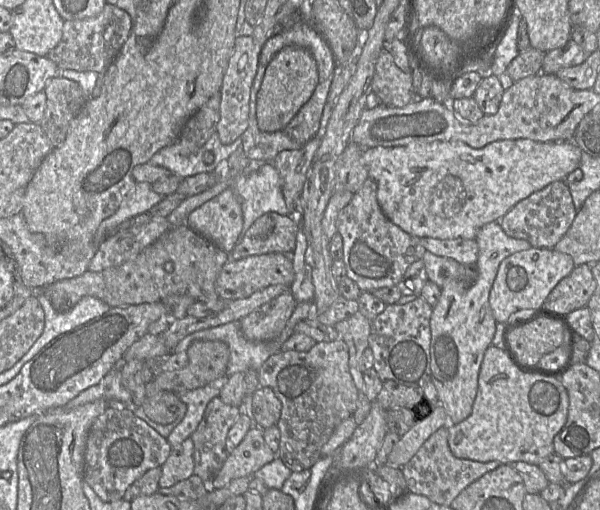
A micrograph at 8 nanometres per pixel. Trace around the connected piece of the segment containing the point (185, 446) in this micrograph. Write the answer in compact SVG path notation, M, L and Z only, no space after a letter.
M191 437L177 447L172 447L170 455L161 466L160 488L168 488L188 479L194 473L194 446Z

